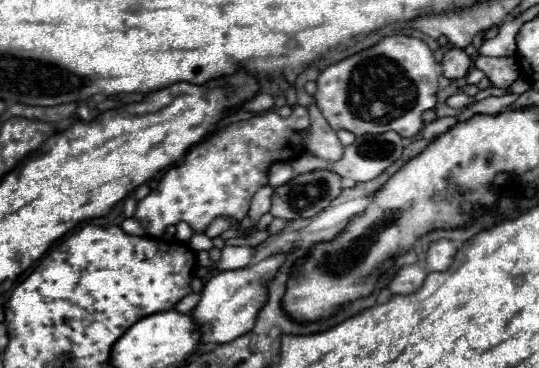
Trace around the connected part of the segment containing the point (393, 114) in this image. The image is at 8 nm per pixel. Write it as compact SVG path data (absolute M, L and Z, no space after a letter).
M386 36L376 46L328 66L316 80L314 100L336 132L348 130L362 136L394 130L402 138L412 138L424 126L422 112L436 106L438 76L434 54L422 40L412 36Z

